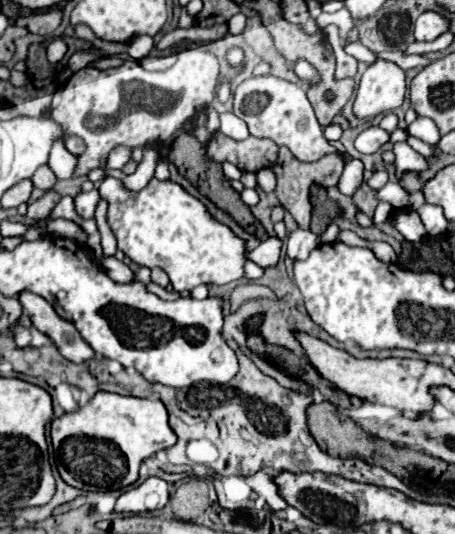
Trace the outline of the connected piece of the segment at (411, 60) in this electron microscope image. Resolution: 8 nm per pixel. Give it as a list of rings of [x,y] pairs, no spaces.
[[[382,51],[382,53],[376,53],[376,59],[384,59],[384,61],[394,61],[398,67],[402,67],[404,71],[410,69],[410,67],[424,67],[428,63],[428,59],[420,57],[420,55],[404,55],[402,51]]]

